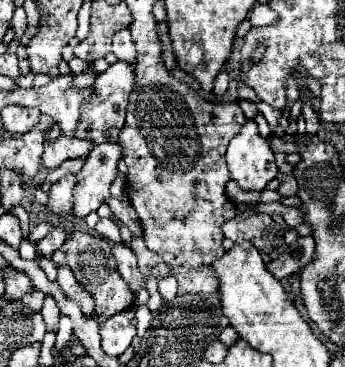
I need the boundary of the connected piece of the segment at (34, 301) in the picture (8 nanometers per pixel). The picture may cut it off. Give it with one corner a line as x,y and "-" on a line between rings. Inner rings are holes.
33,291
33,293
29,293
27,297
21,297
21,299
23,299
23,303
27,305
27,309
39,311
39,309
41,309
41,305
43,305
43,299
45,299
45,295
43,295
41,291

